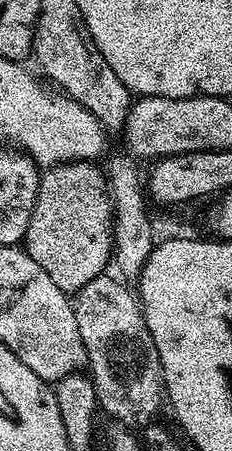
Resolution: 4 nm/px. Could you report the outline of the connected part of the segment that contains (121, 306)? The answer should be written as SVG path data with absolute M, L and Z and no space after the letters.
M97 275L77 292L73 300L76 321L87 351L88 371L99 408L122 422L119 424L140 429L153 422L164 401L159 351L137 294L123 280L109 275Z

